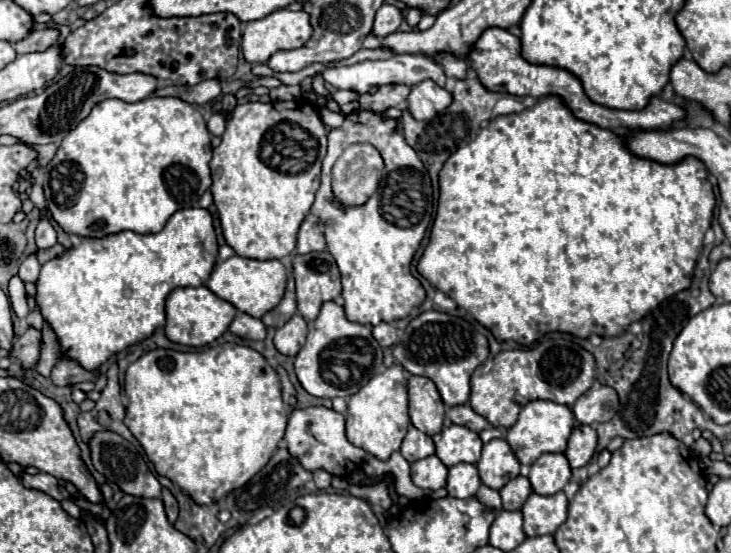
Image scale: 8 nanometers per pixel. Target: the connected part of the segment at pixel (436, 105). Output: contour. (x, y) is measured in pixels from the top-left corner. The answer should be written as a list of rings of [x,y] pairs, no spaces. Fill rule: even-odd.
[[[425,80],[411,88],[407,108],[415,120],[429,120],[433,118],[433,114],[445,110],[449,102],[451,98],[445,88],[437,86],[433,80]]]

